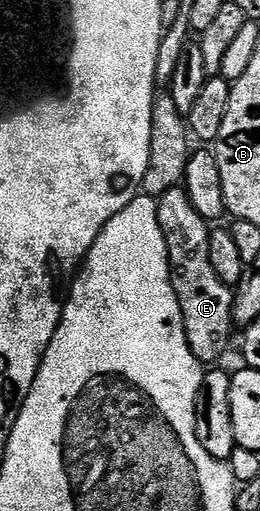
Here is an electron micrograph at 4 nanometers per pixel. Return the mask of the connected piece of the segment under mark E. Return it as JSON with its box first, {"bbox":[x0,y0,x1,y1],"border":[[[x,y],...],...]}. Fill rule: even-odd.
{"bbox":[156,186,234,365],"border":[[[180,186],[170,188],[159,196],[156,213],[166,238],[168,268],[172,272],[172,285],[178,298],[188,345],[201,364],[215,365],[219,361],[216,359],[227,350],[232,340],[234,292],[218,278],[218,274],[214,274],[214,266],[210,266],[209,221],[194,210],[194,202],[190,202]]]}

